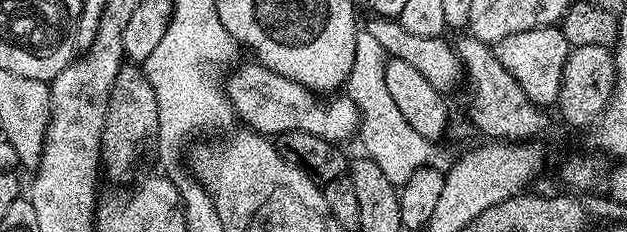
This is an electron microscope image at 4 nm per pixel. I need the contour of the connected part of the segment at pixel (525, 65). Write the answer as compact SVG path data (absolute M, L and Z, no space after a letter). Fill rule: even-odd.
M555 25L538 27L534 31L518 31L518 35L506 35L506 39L496 42L494 46L498 63L518 79L518 87L538 107L555 106L560 99L562 75L570 46L566 35Z

